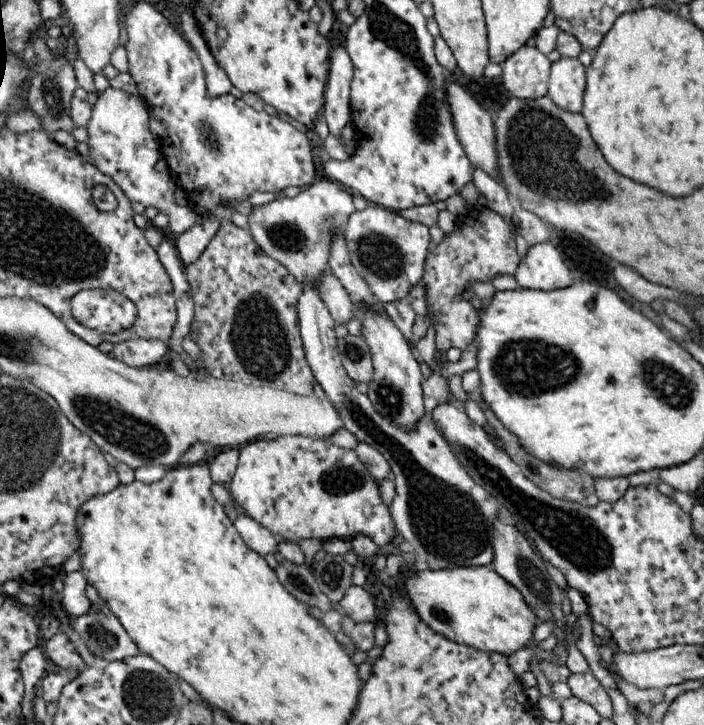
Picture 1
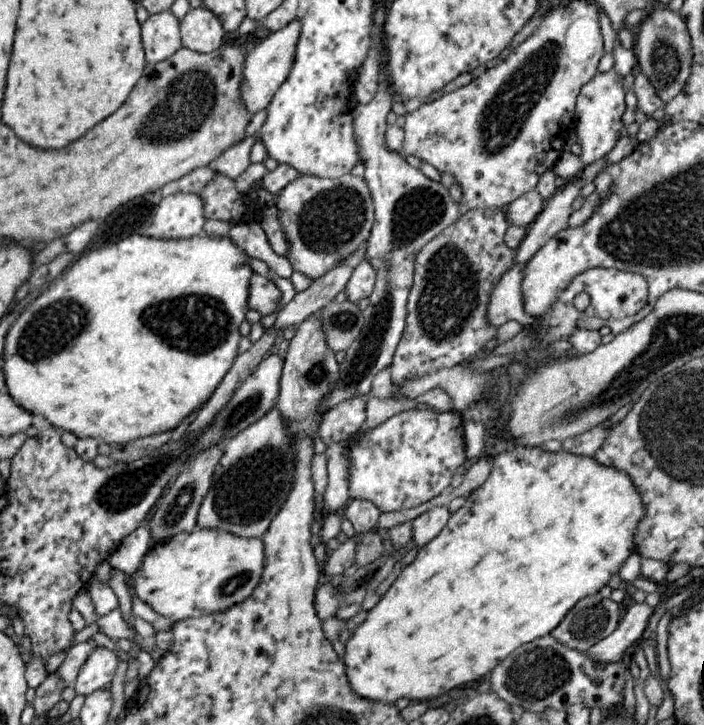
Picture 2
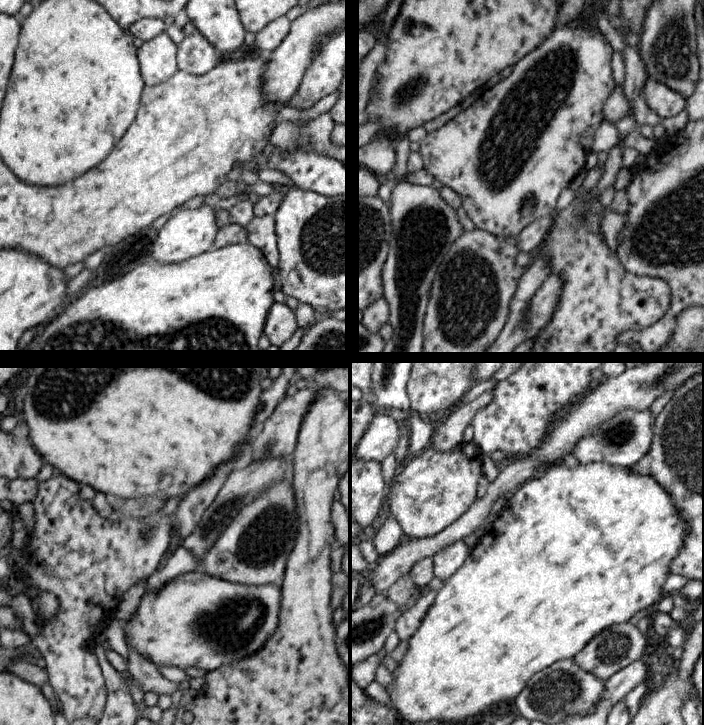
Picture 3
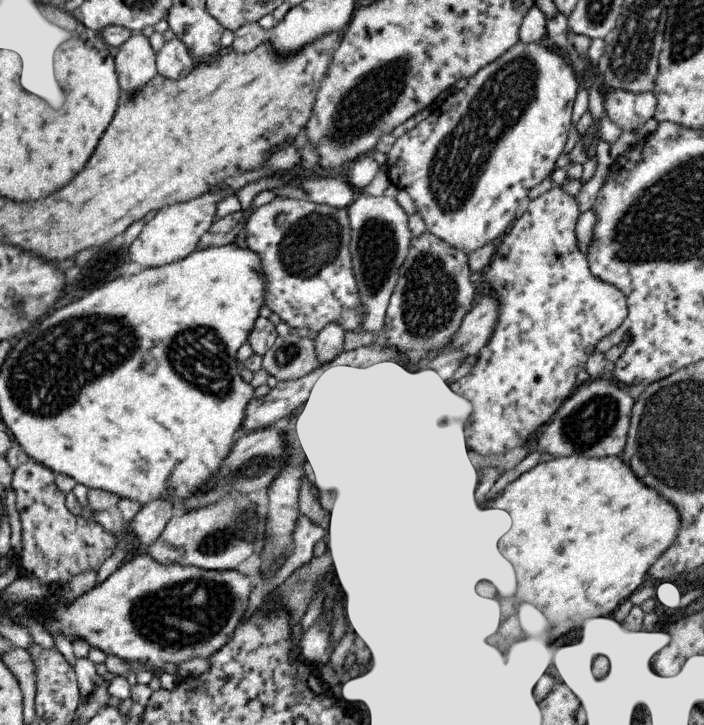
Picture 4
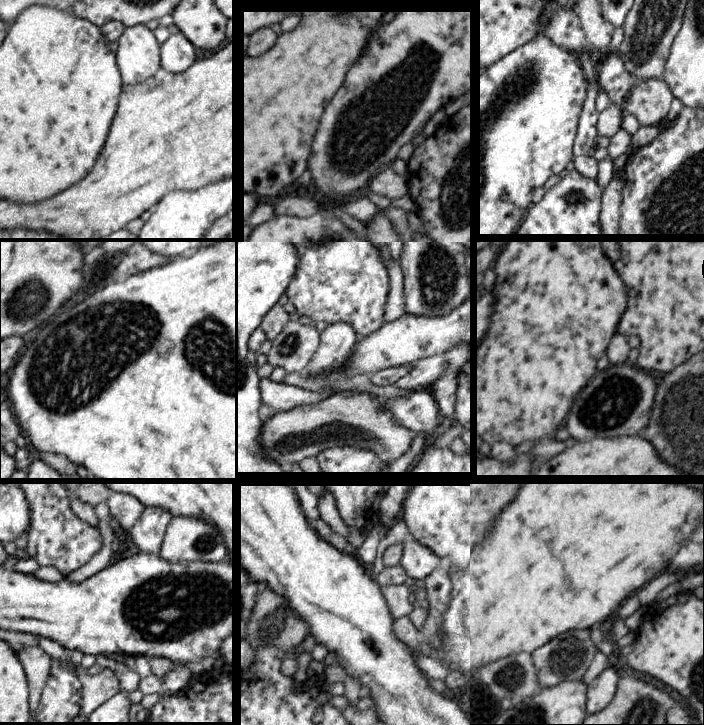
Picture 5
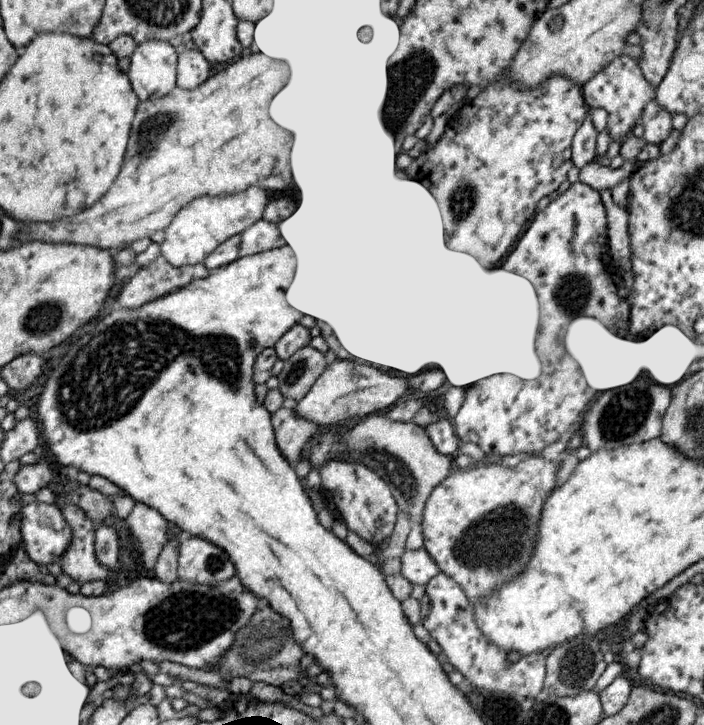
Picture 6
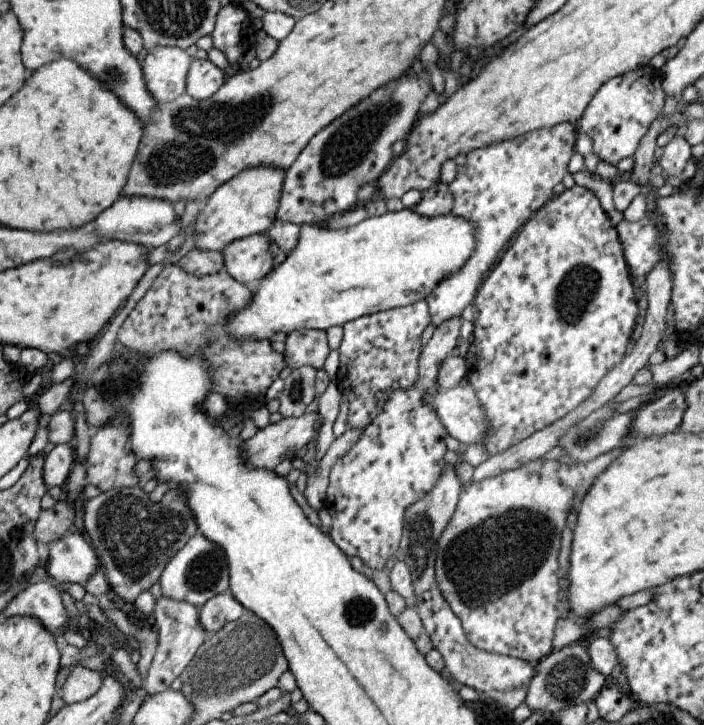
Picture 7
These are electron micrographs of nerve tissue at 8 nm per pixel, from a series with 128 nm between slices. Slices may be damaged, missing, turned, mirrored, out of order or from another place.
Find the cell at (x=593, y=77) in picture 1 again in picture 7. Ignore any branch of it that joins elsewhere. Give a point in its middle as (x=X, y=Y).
(x=63, y=131)

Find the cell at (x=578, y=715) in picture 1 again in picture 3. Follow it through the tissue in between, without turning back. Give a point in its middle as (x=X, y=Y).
(x=121, y=714)

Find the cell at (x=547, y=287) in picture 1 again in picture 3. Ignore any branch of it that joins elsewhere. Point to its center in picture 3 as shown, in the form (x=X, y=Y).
(x=190, y=233)

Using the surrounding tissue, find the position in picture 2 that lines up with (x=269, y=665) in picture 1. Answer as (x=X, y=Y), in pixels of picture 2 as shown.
(x=423, y=636)

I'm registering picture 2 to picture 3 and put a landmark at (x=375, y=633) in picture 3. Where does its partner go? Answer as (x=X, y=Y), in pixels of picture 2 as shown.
(x=347, y=605)

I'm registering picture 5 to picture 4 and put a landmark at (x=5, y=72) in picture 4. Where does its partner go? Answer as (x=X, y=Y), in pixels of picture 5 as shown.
(x=10, y=64)

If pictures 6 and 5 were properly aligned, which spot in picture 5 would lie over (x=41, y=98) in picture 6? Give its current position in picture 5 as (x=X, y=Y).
(x=27, y=83)

